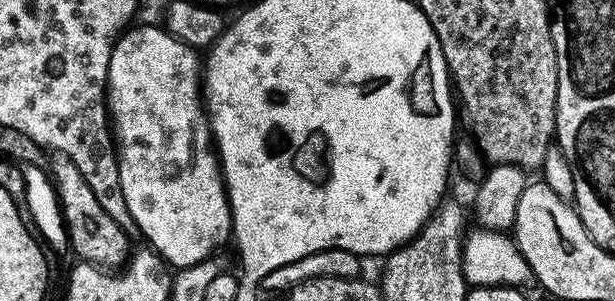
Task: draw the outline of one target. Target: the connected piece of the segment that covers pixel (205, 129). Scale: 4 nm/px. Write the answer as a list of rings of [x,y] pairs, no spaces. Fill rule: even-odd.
[[[136,26],[124,31],[112,48],[108,61],[108,81],[106,83],[106,105],[110,115],[110,126],[114,131],[114,145],[118,151],[120,163],[120,179],[122,180],[122,196],[126,196],[126,208],[130,208],[130,216],[136,222],[137,231],[142,235],[149,247],[155,250],[169,267],[183,268],[198,264],[204,258],[211,258],[225,241],[229,241],[232,232],[232,209],[228,203],[228,191],[224,189],[224,176],[220,173],[220,160],[214,149],[212,129],[208,127],[206,102],[202,97],[202,58],[195,49],[178,40],[167,29],[156,26]]]

